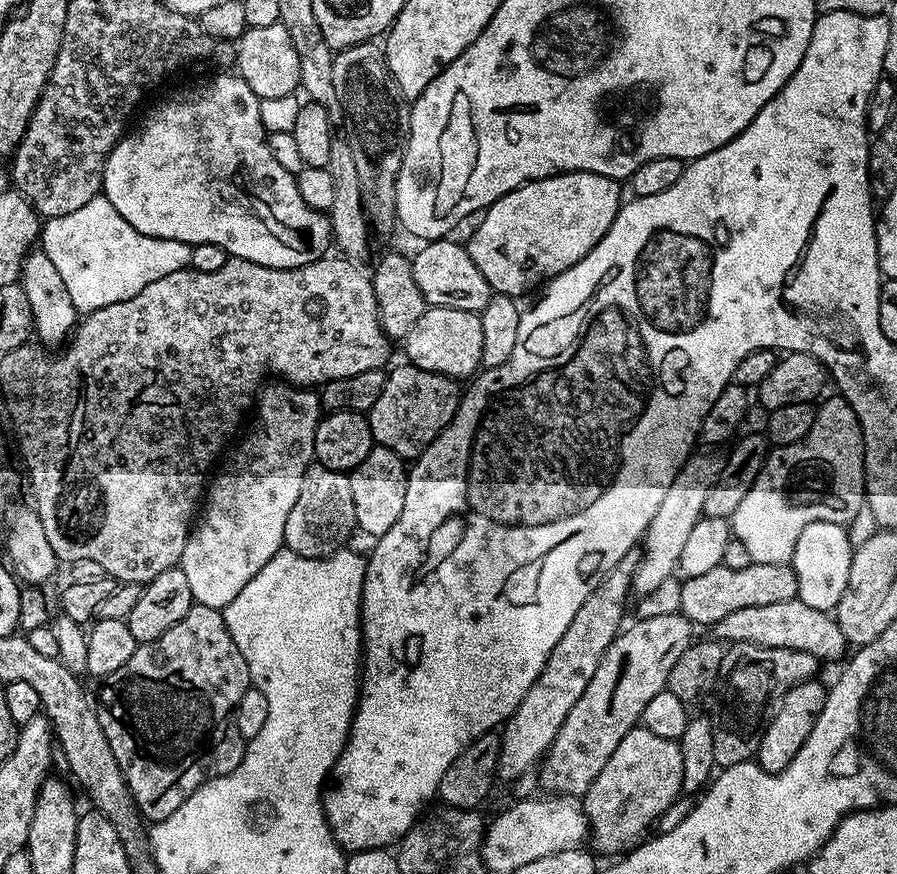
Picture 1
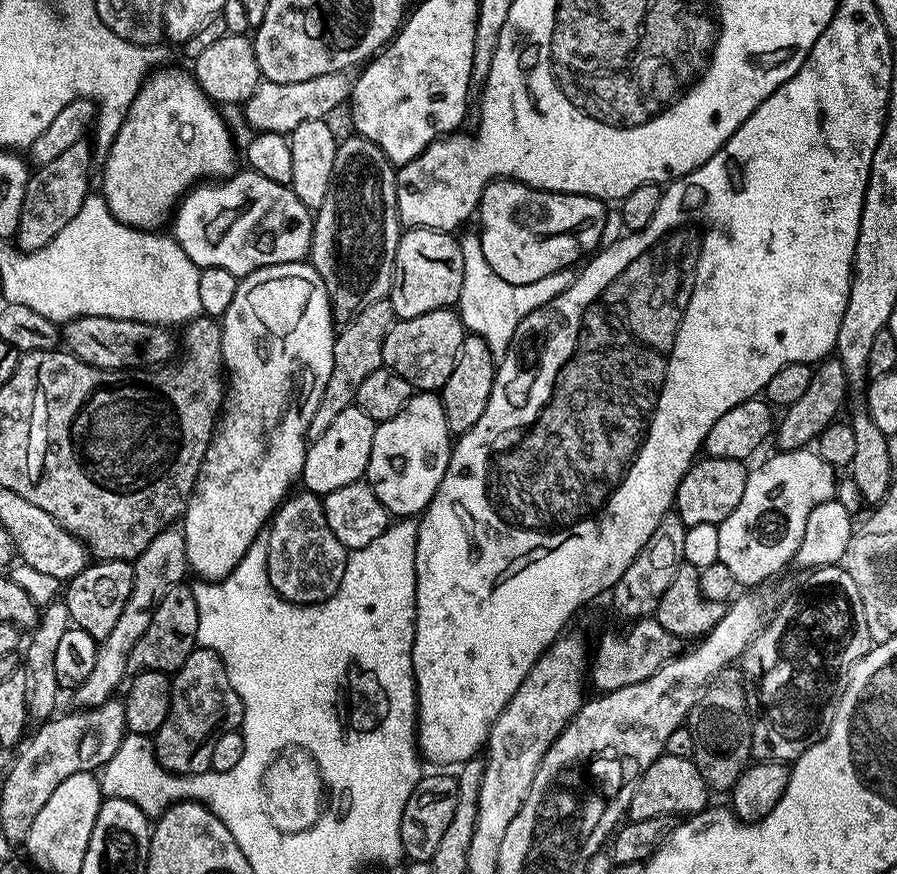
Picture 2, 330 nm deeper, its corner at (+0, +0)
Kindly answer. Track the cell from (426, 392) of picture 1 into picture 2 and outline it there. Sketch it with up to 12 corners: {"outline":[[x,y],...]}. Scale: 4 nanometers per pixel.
{"outline":[[439,395],[377,423],[366,482],[393,517],[419,517],[454,437]]}

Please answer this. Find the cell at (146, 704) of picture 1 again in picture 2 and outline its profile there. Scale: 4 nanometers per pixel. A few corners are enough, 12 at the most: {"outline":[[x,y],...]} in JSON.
{"outline":[[197,646],[171,677],[156,760],[212,766],[220,720],[243,721],[222,658]]}

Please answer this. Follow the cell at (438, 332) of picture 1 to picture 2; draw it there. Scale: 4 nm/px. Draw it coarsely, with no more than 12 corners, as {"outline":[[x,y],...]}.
{"outline":[[452,308],[397,320],[383,367],[439,393],[465,335]]}

